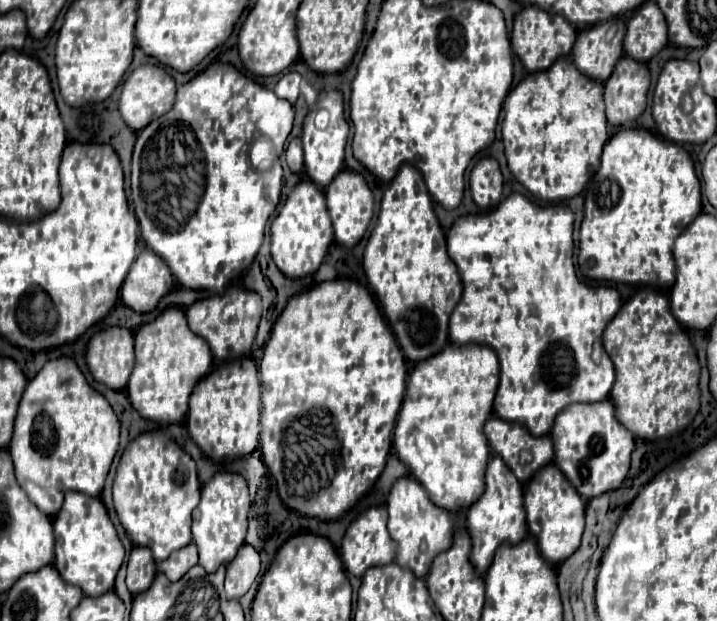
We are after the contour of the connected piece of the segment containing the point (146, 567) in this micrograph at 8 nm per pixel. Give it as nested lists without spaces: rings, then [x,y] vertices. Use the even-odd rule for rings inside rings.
[[[133,547],[127,563],[127,587],[133,595],[149,589],[153,583],[153,577],[157,573],[155,559],[149,551],[149,547]]]

